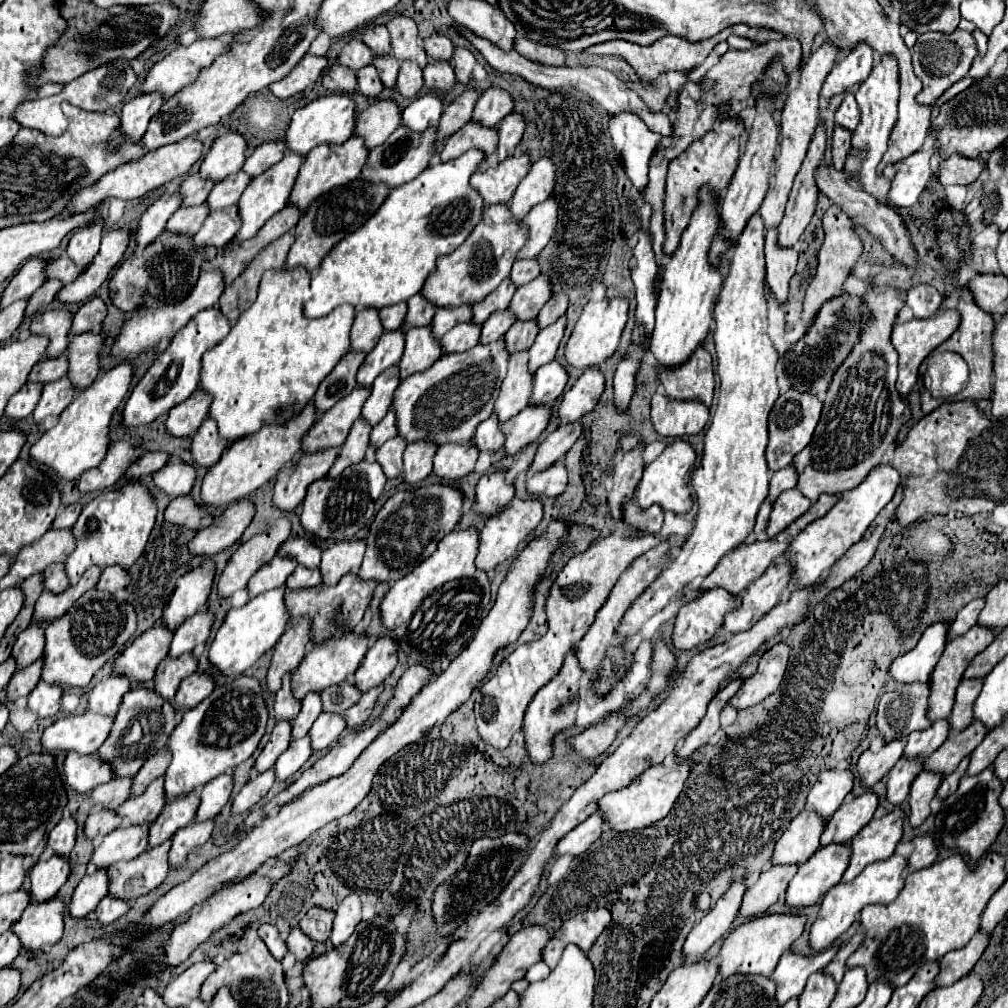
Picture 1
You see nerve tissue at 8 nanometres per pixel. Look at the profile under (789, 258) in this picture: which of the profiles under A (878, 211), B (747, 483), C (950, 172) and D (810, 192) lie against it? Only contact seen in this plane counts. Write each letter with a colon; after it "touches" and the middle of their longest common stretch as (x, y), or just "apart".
A: apart
B: touches (764, 259)
C: apart
D: touches (778, 243)

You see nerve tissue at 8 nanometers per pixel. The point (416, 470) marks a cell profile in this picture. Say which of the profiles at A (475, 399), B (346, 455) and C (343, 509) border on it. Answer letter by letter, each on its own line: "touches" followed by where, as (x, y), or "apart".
A: touches (425, 441)
B: apart
C: apart

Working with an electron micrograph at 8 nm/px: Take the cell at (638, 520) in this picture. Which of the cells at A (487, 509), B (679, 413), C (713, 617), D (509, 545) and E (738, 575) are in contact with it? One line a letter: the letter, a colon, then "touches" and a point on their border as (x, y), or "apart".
A: apart
B: apart
C: apart
D: apart
E: apart

